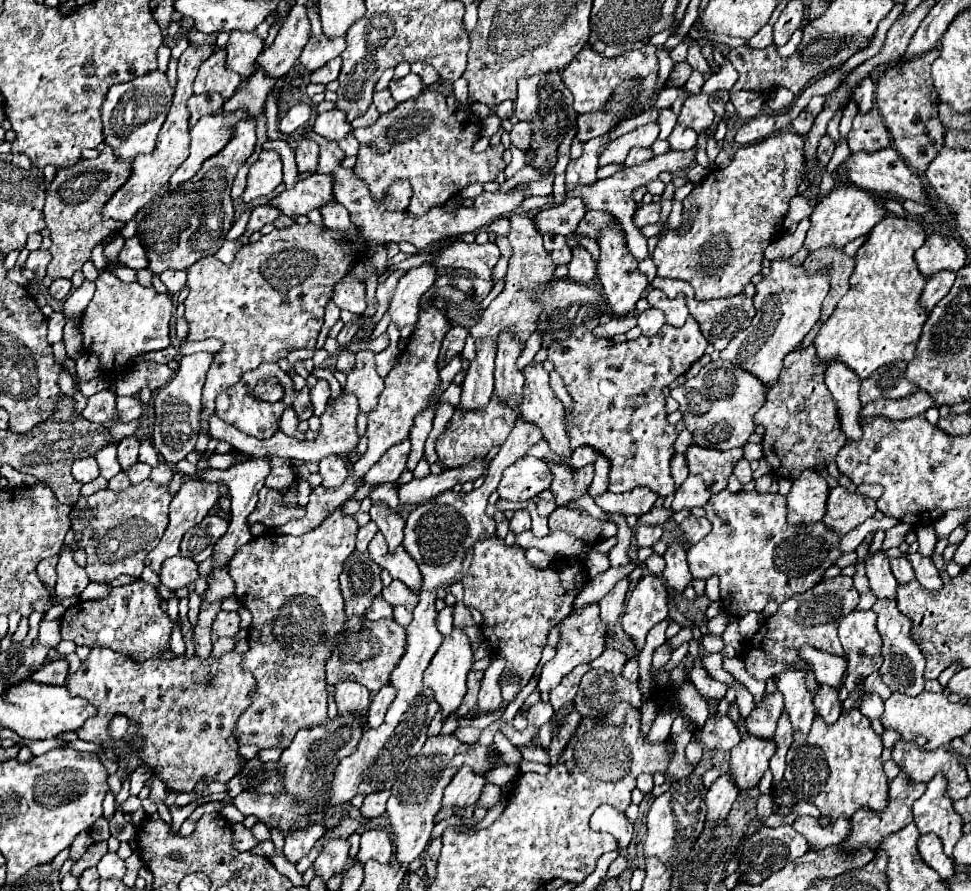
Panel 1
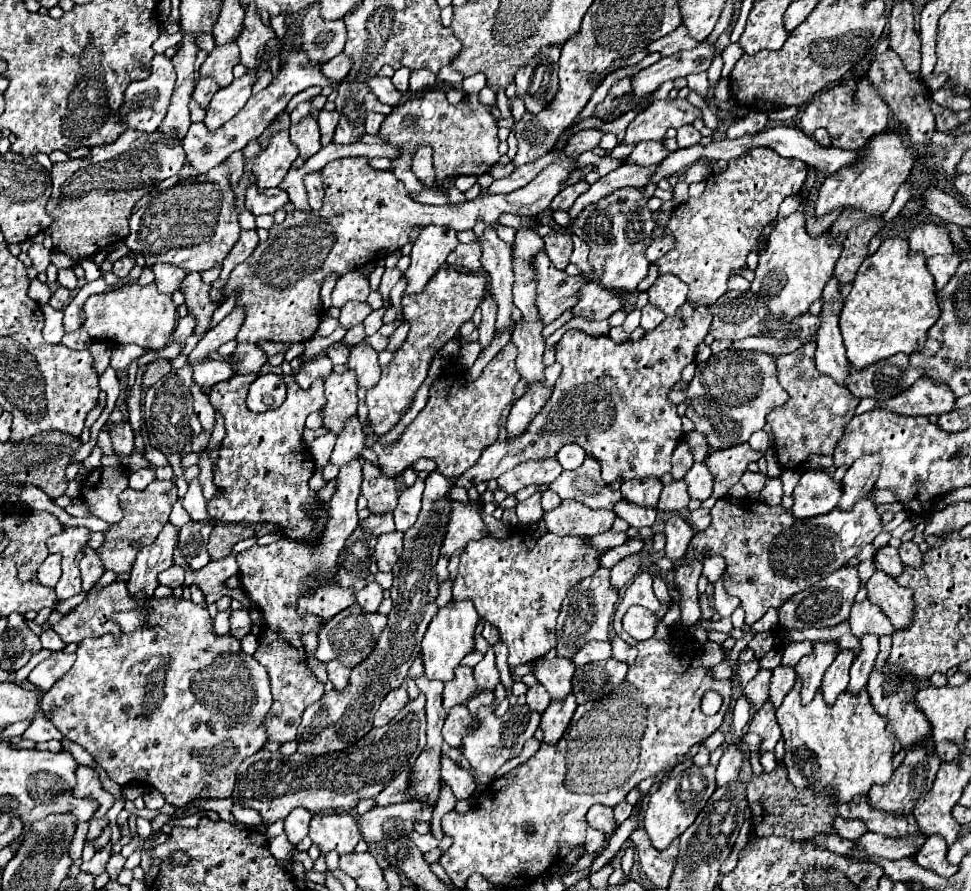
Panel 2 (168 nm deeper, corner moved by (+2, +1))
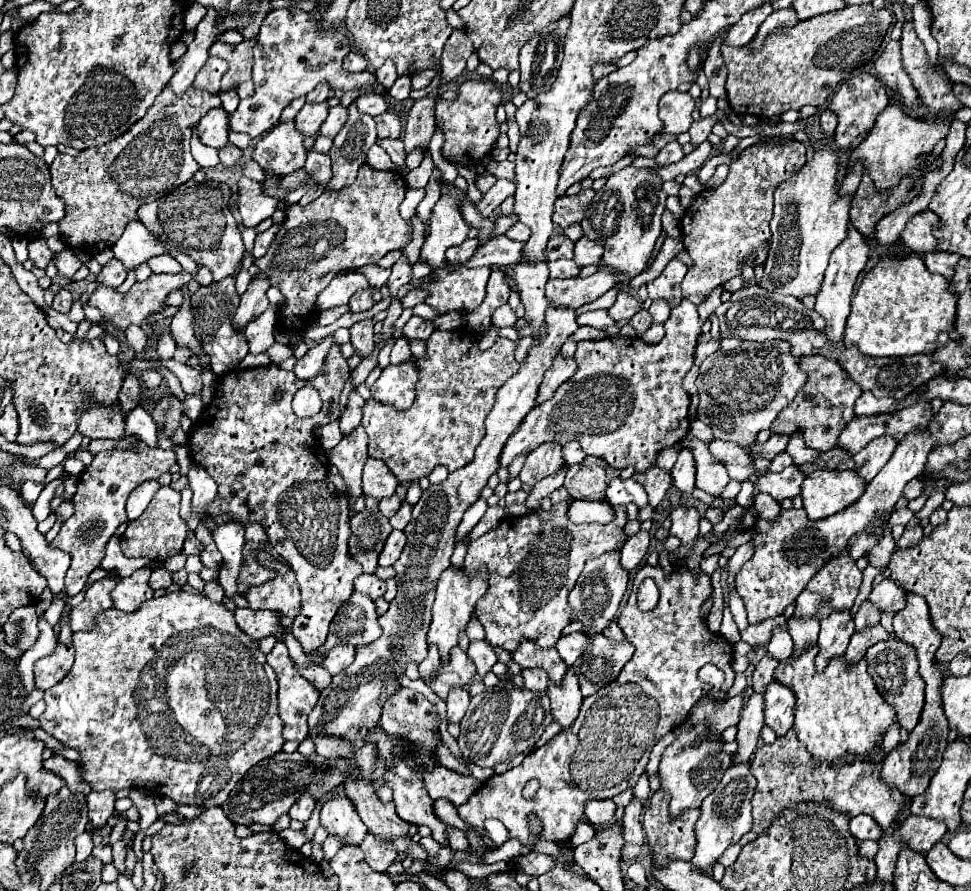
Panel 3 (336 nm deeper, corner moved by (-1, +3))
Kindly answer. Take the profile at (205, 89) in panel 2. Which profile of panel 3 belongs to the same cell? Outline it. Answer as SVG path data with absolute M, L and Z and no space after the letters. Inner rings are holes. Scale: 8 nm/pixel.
M210 58L202 68L200 72L196 74L196 80L194 80L194 86L200 88L200 90L206 90L210 94L218 94L220 92L220 78L222 74L226 72L228 64L220 58Z

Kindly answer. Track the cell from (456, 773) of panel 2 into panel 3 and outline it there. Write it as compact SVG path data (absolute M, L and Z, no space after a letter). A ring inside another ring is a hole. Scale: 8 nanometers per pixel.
M454 688L454 690L448 694L446 704L448 704L448 722L460 724L460 720L464 718L464 714L466 714L466 710L468 710L468 704L470 704L468 690L464 690L464 688Z

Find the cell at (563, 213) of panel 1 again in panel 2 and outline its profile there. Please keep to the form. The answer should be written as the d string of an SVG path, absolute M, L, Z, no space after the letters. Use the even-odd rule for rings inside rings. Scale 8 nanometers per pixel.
M623 164L621 168L609 172L607 176L603 176L599 182L595 182L585 194L581 194L573 208L569 210L571 220L577 218L577 214L587 208L589 204L595 204L599 198L615 192L617 188L625 188L625 186L635 186L635 188L643 188L649 184L649 178L653 176L653 170L657 170L657 166L637 166L637 164Z

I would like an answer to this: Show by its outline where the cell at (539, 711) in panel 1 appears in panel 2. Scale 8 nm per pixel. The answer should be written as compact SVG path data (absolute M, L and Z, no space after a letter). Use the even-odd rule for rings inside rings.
M535 684L527 690L527 706L531 710L537 710L537 712L543 712L547 706L549 706L551 698L547 694L547 690L541 686L541 684Z

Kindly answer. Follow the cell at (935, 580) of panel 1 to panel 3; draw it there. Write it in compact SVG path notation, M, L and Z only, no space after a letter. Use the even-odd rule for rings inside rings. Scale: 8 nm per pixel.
M916 526L916 528L910 528L910 530L906 528L904 534L902 534L902 538L896 544L898 544L898 548L912 548L912 546L920 544L922 538L924 538L922 536L922 526Z

